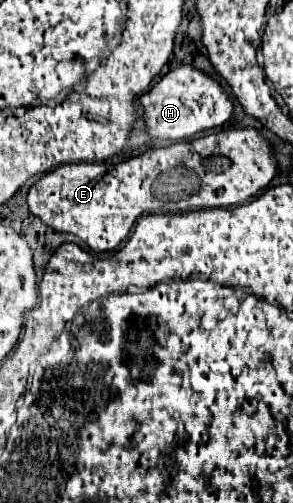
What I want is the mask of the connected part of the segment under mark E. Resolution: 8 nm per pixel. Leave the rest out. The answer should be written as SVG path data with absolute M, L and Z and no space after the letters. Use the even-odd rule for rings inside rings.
M232 129L220 131L196 141L174 143L170 147L152 149L128 161L114 165L104 177L100 177L100 167L92 165L62 165L50 173L46 173L38 183L34 183L28 191L28 205L32 215L40 217L48 227L62 233L72 233L80 237L92 251L104 253L116 249L132 229L132 223L146 213L178 213L178 211L196 211L196 209L212 209L212 207L234 207L246 203L246 199L254 197L262 191L270 179L276 175L276 155L266 139L260 137L254 129ZM166 187L160 201L152 195L152 189Z

